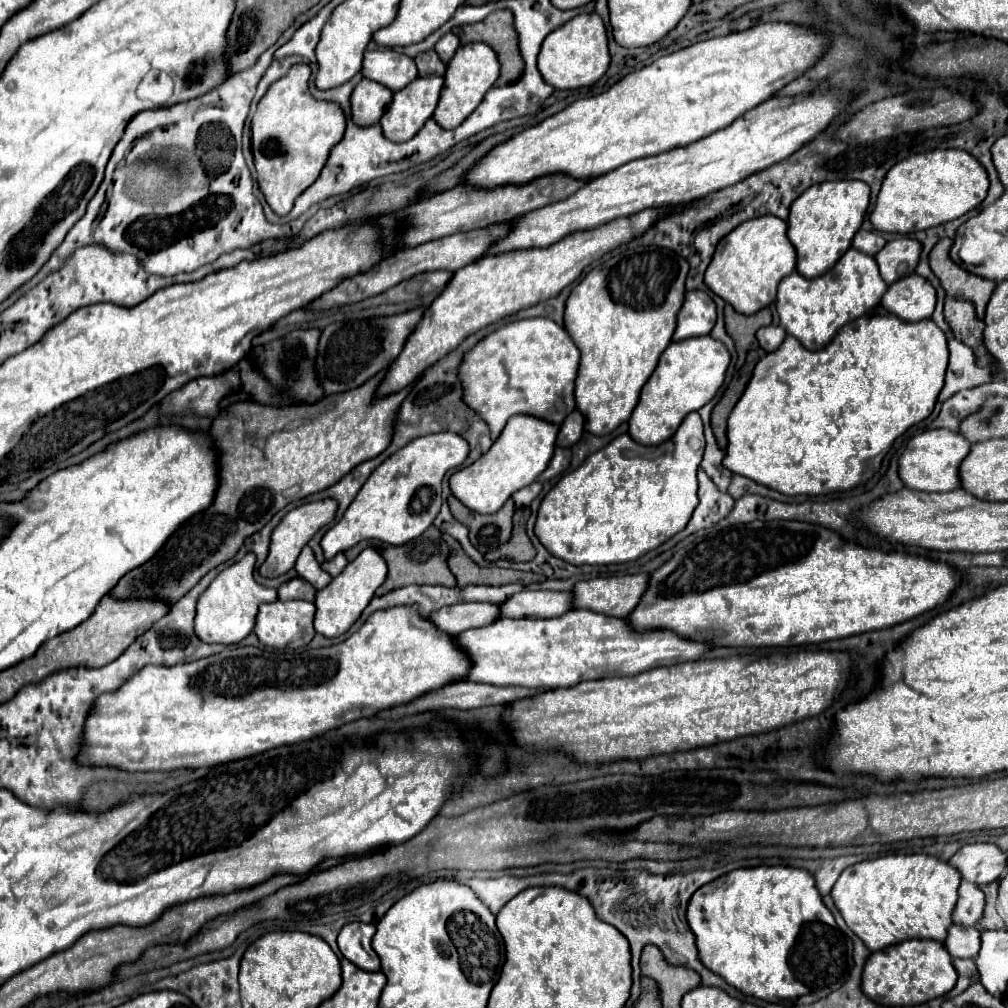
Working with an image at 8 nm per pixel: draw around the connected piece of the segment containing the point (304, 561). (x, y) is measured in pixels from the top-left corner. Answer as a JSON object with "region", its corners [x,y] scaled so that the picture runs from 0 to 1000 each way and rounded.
{"region":[[[302,543],[302,545],[300,545],[300,549],[298,549],[296,555],[294,555],[292,564],[296,566],[296,572],[300,572],[300,574],[304,574],[306,578],[310,578],[313,584],[323,582],[323,580],[329,576],[329,572],[327,572],[323,566],[317,564],[317,561],[315,561],[315,557],[312,555],[312,549],[310,549],[308,543]]]}

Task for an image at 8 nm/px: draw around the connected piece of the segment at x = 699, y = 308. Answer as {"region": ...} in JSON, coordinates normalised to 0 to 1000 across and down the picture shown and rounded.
{"region":[[[683,289],[673,311],[669,338],[702,332],[710,320],[710,303],[700,289]]]}

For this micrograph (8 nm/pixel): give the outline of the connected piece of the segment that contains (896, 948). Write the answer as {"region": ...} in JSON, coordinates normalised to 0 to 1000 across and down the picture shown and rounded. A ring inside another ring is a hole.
{"region":[[[895,934],[865,945],[857,957],[855,983],[871,997],[913,997],[923,991],[935,989],[948,977],[950,965],[944,957],[944,949],[933,934]]]}

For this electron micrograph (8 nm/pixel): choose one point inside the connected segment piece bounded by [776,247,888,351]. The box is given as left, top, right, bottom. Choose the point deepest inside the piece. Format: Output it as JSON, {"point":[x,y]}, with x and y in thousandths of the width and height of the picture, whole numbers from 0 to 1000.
{"point":[807,308]}

